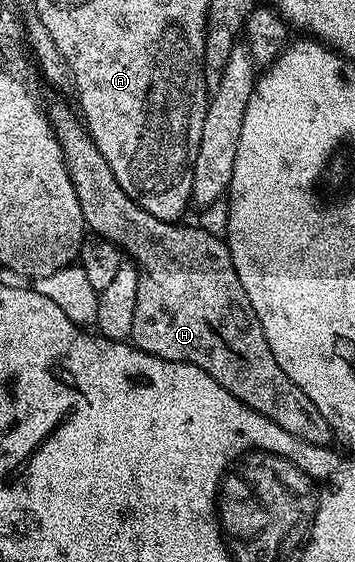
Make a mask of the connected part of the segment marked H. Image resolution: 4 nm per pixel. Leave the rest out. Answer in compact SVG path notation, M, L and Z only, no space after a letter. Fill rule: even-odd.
M58 103L62 104L48 108L50 124L60 142L60 150L64 154L64 162L68 166L68 174L72 178L86 227L95 237L121 248L138 269L136 315L132 317L130 335L134 347L165 360L200 366L200 370L216 378L216 382L220 382L228 394L240 398L244 406L264 414L268 422L276 422L280 430L288 430L288 434L321 448L333 445L334 432L328 426L324 414L312 406L308 394L304 394L304 390L300 390L300 386L296 386L296 382L292 382L292 378L288 378L280 366L274 366L272 354L264 350L262 344L266 339L262 328L252 328L248 334L250 340L256 342L256 358L252 356L242 364L242 360L236 356L216 352L216 348L220 350L220 338L216 332L212 332L214 326L218 326L216 316L222 316L220 312L228 310L232 298L240 294L240 284L192 282L192 278L182 278L182 268L174 268L172 222L148 214L148 210L124 194L120 182L116 182L116 174L112 174L112 166L108 166L108 158L100 154L81 115L66 105L69 103Z

